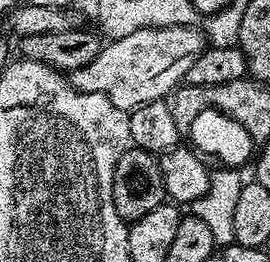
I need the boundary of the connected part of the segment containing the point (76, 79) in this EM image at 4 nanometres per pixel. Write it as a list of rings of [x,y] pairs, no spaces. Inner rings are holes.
[[[189,25],[133,31],[133,35],[108,40],[97,59],[93,59],[93,63],[85,63],[85,67],[72,70],[69,80],[77,91],[100,93],[105,95],[105,99],[109,99],[109,103],[113,103],[113,107],[130,111],[145,103],[164,100],[186,78],[189,67],[193,67],[193,62],[203,54],[204,48],[205,38],[202,32]]]

